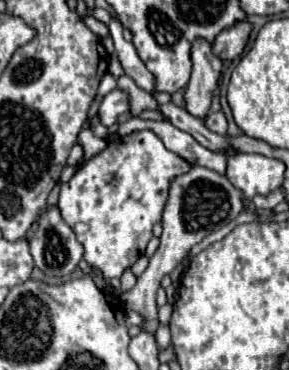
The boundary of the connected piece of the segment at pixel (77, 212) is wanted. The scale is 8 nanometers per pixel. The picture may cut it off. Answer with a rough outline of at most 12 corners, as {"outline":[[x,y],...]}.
{"outline":[[131,132],[61,186],[59,210],[107,280],[143,256],[191,164]]}

